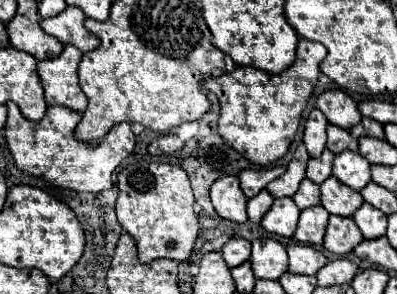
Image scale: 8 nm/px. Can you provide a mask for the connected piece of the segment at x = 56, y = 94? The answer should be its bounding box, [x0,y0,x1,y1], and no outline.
[37,46,87,112]

